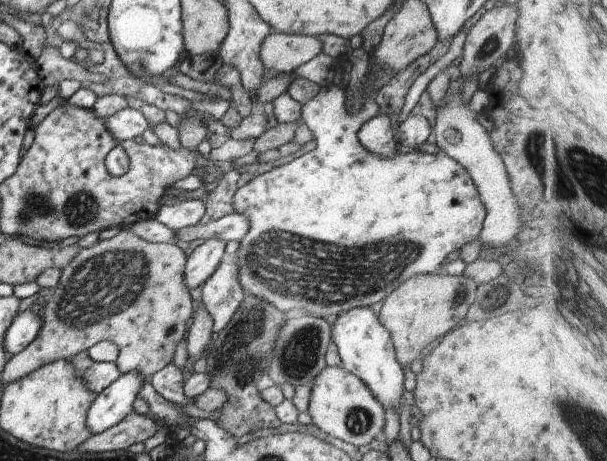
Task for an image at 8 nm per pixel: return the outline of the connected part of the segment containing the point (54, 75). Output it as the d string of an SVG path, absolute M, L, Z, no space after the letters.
M49 46L42 48L40 56L35 59L35 64L38 68L37 76L43 79L45 87L55 82L60 84L63 80L77 80L79 83L87 80L97 84L105 81L102 75L90 72L89 69L84 69L68 59L61 58L57 50Z

